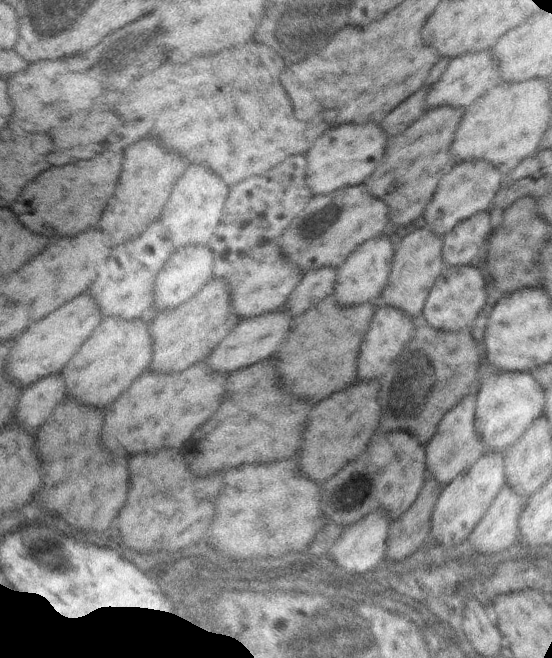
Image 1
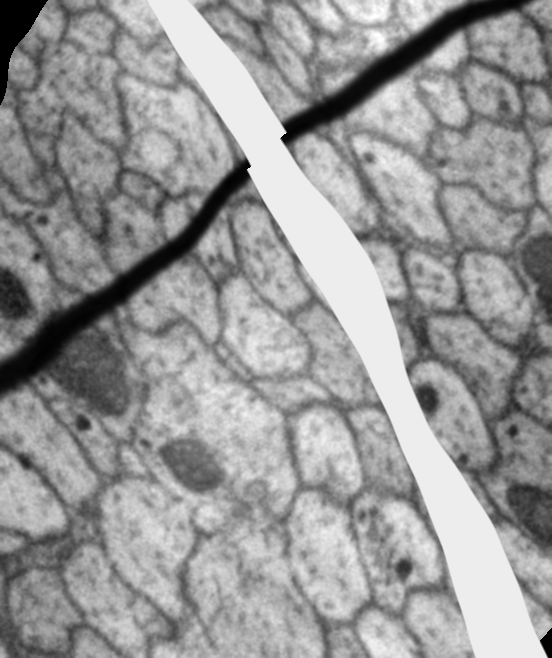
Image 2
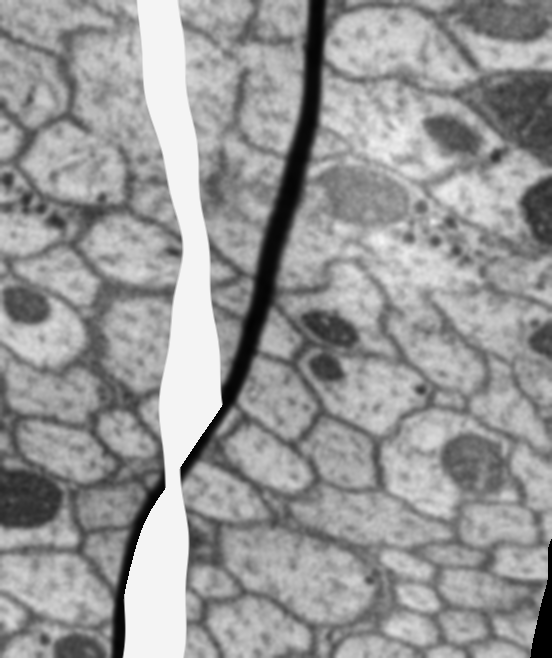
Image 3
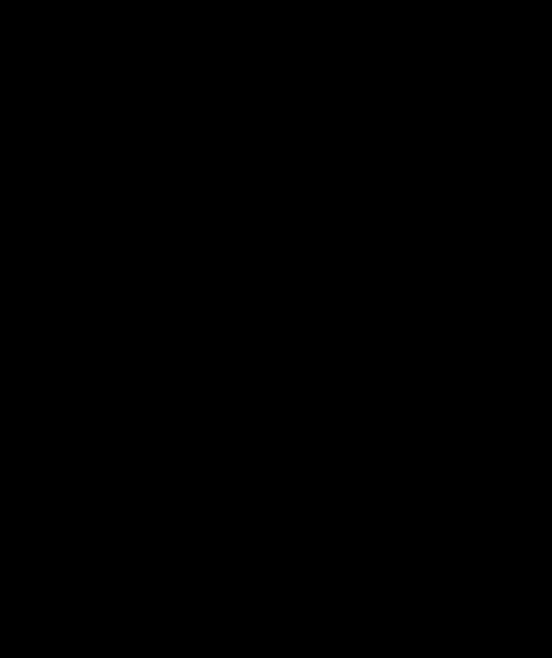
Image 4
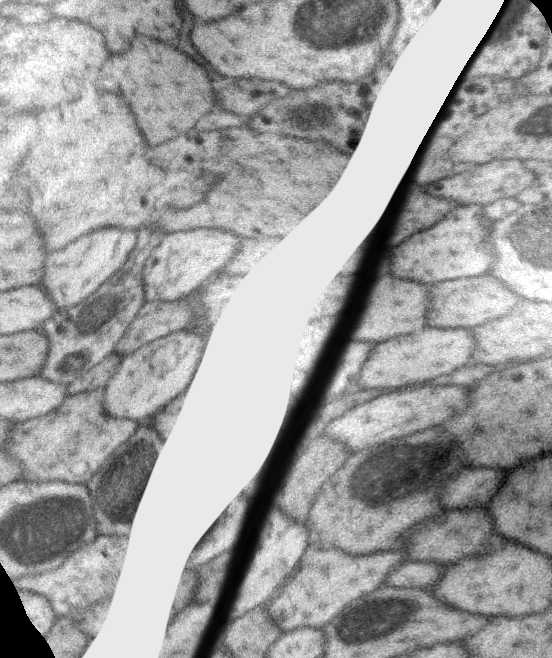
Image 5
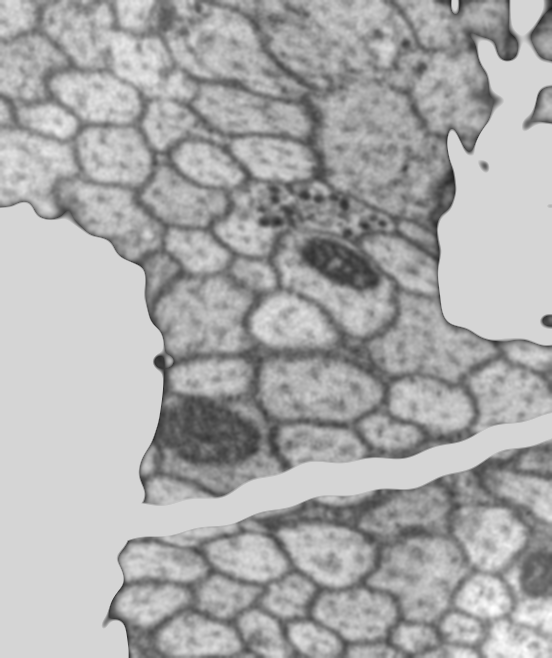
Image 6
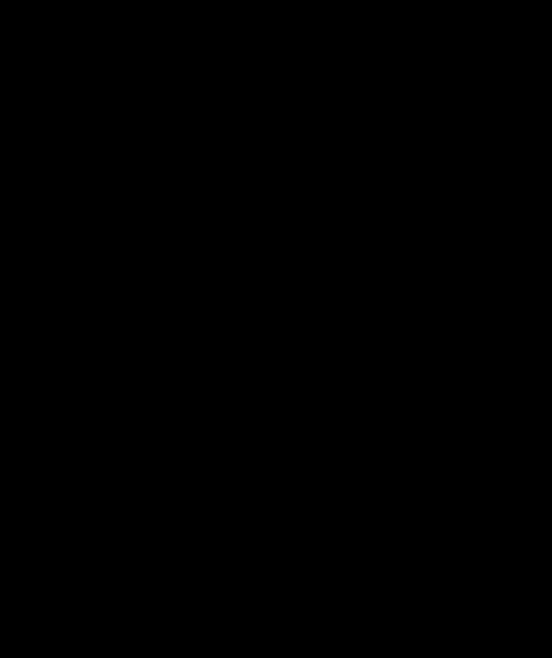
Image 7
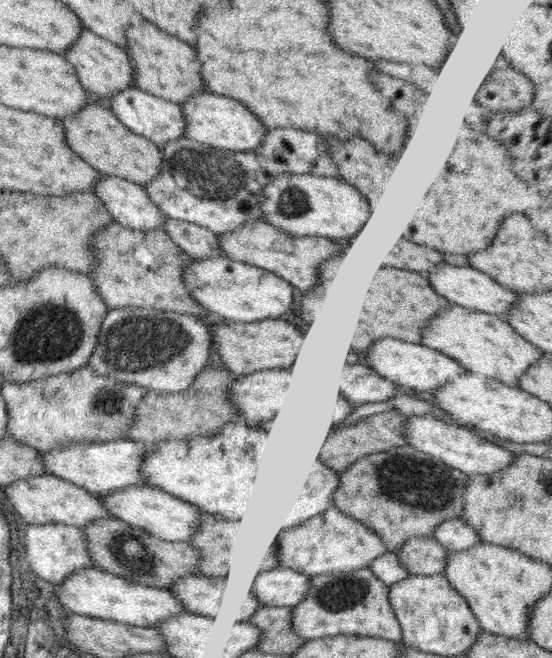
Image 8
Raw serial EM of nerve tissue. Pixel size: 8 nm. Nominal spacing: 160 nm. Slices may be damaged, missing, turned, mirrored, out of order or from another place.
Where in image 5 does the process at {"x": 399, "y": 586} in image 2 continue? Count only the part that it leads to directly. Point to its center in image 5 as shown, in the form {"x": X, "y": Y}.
{"x": 86, "y": 335}

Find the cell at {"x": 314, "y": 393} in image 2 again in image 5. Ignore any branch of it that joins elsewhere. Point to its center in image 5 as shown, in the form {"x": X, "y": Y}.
{"x": 335, "y": 294}

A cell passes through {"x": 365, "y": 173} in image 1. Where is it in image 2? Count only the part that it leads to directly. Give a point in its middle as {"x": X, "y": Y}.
{"x": 326, "y": 448}

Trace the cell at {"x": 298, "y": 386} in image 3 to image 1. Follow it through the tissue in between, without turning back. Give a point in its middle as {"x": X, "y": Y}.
{"x": 505, "y": 123}

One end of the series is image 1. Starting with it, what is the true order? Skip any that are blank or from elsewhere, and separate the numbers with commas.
1, 6, 8, 5, 3, 2

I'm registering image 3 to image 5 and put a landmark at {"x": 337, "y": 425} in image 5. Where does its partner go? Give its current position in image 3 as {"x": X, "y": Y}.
{"x": 205, "y": 478}

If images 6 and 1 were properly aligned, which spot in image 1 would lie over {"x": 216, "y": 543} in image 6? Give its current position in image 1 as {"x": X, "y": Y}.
{"x": 463, "y": 455}

